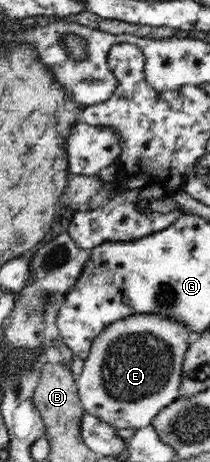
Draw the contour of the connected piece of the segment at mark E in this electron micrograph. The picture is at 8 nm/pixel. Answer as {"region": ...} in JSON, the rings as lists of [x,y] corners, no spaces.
{"region":[[[133,312],[127,318],[115,320],[91,342],[87,358],[76,385],[81,404],[90,415],[100,418],[115,430],[139,430],[151,424],[155,415],[180,396],[182,368],[189,348],[190,328],[177,315],[165,312]]]}

